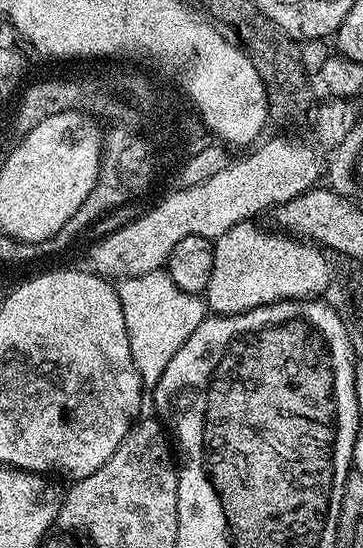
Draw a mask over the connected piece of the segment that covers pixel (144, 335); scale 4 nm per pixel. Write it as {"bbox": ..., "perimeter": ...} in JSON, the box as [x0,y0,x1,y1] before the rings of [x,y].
{"bbox":[116,270,210,390],"perimeter":[[[164,270],[119,281],[116,293],[122,306],[122,318],[126,318],[126,334],[130,338],[130,354],[134,358],[134,366],[145,389],[154,390],[162,378],[162,373],[166,371],[166,366],[170,366],[170,358],[174,358],[174,354],[182,350],[186,338],[190,338],[190,334],[194,334],[198,326],[202,326],[210,309],[203,295],[180,290],[178,286],[174,286],[174,278],[170,278]]]}

